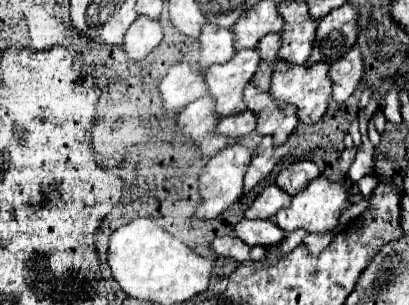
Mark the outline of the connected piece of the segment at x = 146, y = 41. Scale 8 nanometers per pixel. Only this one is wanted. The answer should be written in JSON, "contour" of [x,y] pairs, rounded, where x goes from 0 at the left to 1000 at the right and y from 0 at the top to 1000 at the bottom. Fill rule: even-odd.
{"contour":[[[337,56],[303,115],[298,161],[323,200],[347,200],[396,128],[396,89],[386,69]]]}

